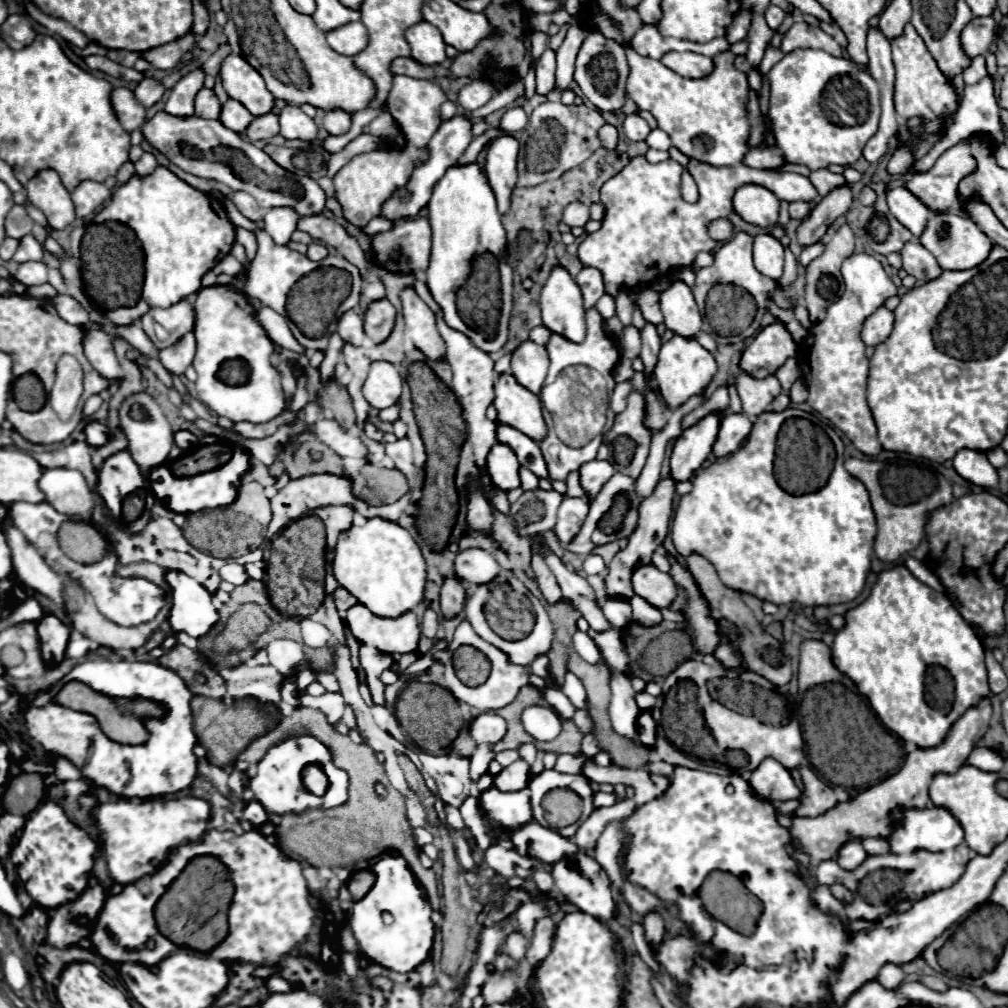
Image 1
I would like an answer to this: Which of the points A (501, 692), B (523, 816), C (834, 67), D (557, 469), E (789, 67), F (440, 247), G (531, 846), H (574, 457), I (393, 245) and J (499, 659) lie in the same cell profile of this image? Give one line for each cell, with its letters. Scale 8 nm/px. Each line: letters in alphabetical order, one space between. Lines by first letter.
A J
B
C E
D H
F
G
I

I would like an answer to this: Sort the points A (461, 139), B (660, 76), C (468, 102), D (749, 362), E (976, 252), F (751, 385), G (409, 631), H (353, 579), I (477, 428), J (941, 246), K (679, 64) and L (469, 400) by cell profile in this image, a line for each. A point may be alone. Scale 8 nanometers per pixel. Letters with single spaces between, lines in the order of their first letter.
A
B
C
D
E J
F
G
H
I L
K

